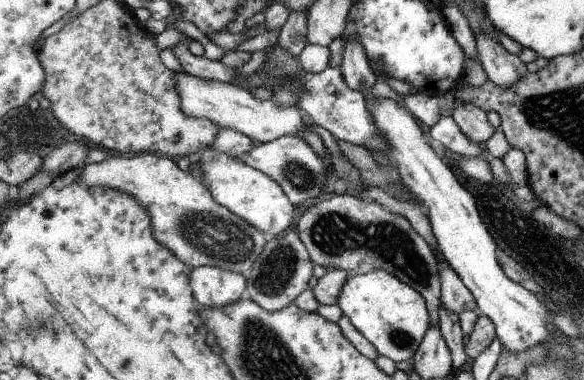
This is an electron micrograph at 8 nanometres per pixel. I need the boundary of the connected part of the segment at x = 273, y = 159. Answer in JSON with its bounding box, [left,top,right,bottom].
[238,136,333,207]

